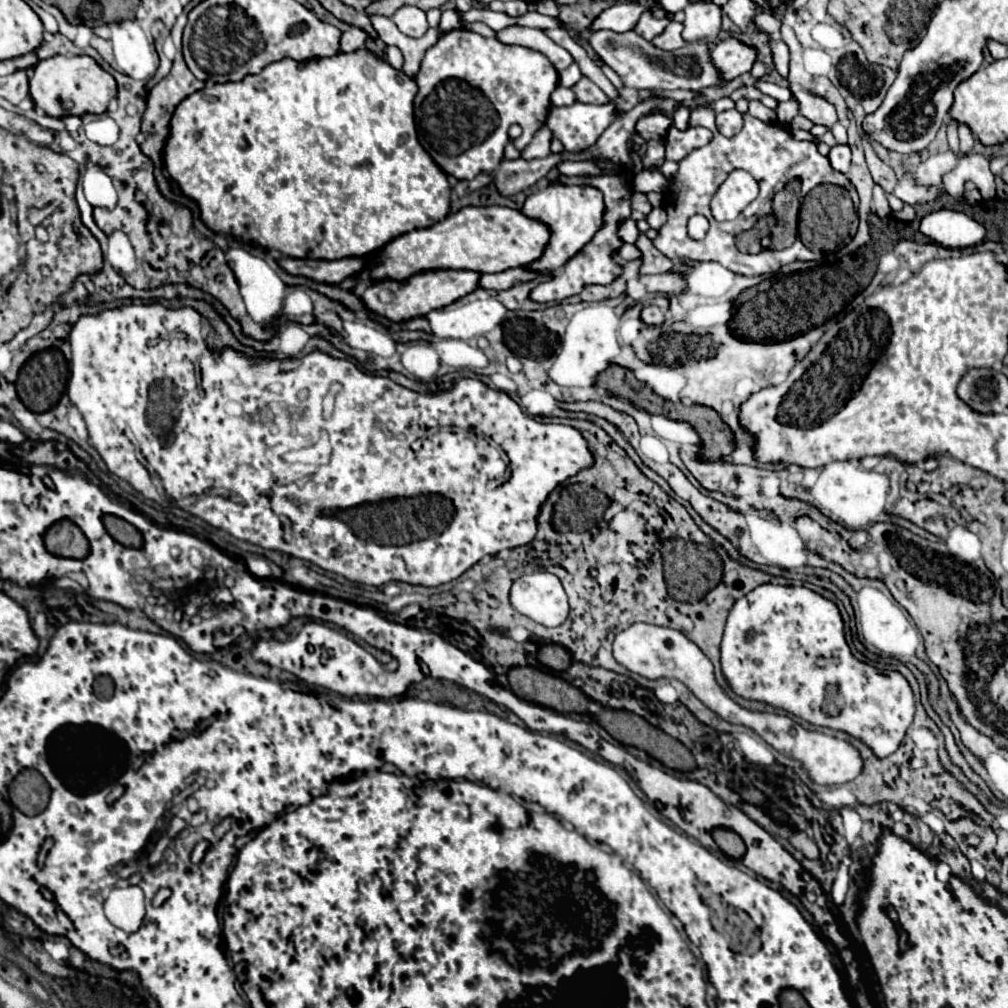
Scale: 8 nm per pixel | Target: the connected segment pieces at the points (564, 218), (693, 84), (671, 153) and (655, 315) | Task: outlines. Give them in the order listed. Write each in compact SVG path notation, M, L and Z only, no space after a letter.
M550 183L546 189L536 191L526 199L522 213L526 213L528 217L546 221L546 225L550 225L550 231L552 231L546 253L538 261L534 261L534 265L528 265L528 267L534 271L556 273L556 269L560 269L570 257L574 257L584 245L588 245L592 237L604 227L606 205L604 205L604 195L600 193L600 189L592 185Z
M594 31L594 37L590 37L590 45L594 49L594 53L598 53L598 57L602 57L602 61L606 61L606 65L610 65L622 79L622 83L626 87L634 87L634 89L694 89L694 91L702 91L708 87L720 87L724 85L724 77L720 75L720 71L714 67L712 63L712 49L718 43L718 37L710 37L710 39L702 39L702 41L692 41L688 45L684 45L682 49L676 51L662 51L662 49L654 49L654 45L646 39L642 39L640 35L636 35L634 31L626 31L626 33L614 33L614 31Z
M670 127L670 133L664 139L666 159L680 161L692 150L708 144L712 137L712 132L704 127L690 127L686 131L678 131L676 127Z
M655 305L645 306L641 311L641 319L647 325L660 325L664 321L664 313Z

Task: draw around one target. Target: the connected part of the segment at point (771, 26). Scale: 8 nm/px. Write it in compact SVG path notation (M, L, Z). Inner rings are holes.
M758 11L758 13L752 17L752 21L754 21L754 25L756 25L760 31L770 33L770 35L778 33L778 31L780 31L780 25L782 25L774 15L764 13L764 11Z

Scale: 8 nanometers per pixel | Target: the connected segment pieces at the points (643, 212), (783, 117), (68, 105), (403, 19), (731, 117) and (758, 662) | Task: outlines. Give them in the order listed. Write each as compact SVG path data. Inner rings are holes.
M634 193L632 195L632 219L634 221L638 221L638 219L646 219L646 215L650 213L650 209L652 209L652 205L648 203L648 199L646 199L646 195L644 193Z
M792 98L788 101L778 103L778 119L784 123L790 123L790 119L794 119L799 114L799 104Z
M54 55L42 59L34 67L34 77L30 79L30 95L34 103L50 117L104 113L108 101L116 95L116 81L90 55Z
M410 5L400 7L392 15L392 21L408 37L422 37L426 33L426 29L428 29L426 13L422 9L418 9L418 7L410 7Z
M736 109L722 111L716 115L716 125L724 137L734 137L742 129L742 115Z
M766 583L740 597L730 609L724 627L722 671L736 695L764 701L814 725L846 731L872 747L878 757L886 757L898 749L916 713L914 693L906 677L898 671L882 673L858 661L846 643L844 621L836 603L806 587Z

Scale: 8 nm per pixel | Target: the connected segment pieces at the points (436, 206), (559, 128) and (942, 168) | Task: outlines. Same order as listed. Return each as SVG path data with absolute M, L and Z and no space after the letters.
M358 49L354 53L336 53L334 57L294 61L282 59L268 65L258 75L246 75L242 81L207 83L206 87L182 101L172 117L172 135L166 145L166 169L170 177L180 185L182 193L200 205L202 221L208 229L222 235L244 237L266 249L276 249L288 257L308 257L308 259L344 259L344 257L364 257L382 249L396 237L430 227L442 221L450 213L450 183L448 175L436 165L436 161L426 153L418 141L414 125L414 97L418 85L404 71L394 69L388 61L382 61L368 49Z
M613 102L606 105L584 105L574 103L570 107L554 107L546 125L552 129L568 151L578 151L590 147L602 131L611 124L611 111L615 110Z
M952 151L946 153L938 153L928 157L918 169L916 169L916 177L918 181L922 181L924 185L938 185L938 181L942 179L944 173L948 173L950 169L954 169L956 165L956 155Z

